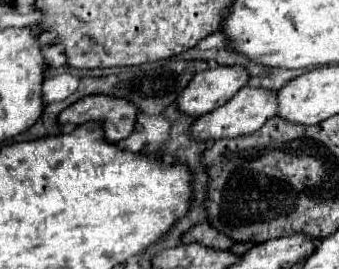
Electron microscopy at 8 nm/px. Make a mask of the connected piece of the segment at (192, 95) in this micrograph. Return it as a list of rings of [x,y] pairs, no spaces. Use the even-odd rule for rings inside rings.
[[[214,67],[200,71],[176,97],[176,107],[184,115],[200,117],[226,103],[248,81],[242,67]]]

